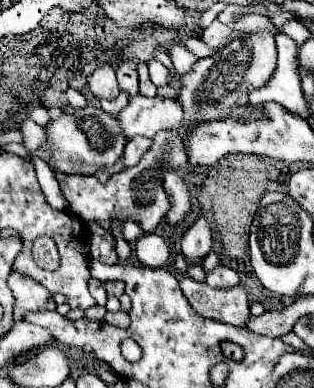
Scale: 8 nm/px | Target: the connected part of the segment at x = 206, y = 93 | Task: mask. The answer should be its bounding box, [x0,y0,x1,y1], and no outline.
[179,30,277,122]

